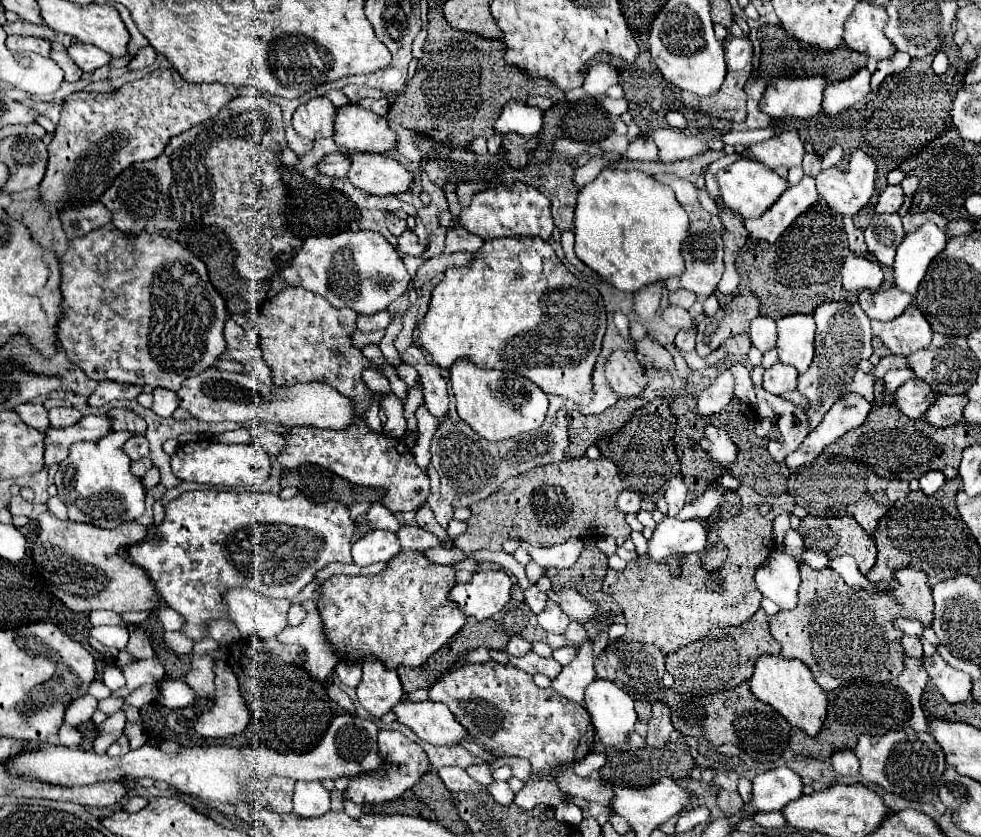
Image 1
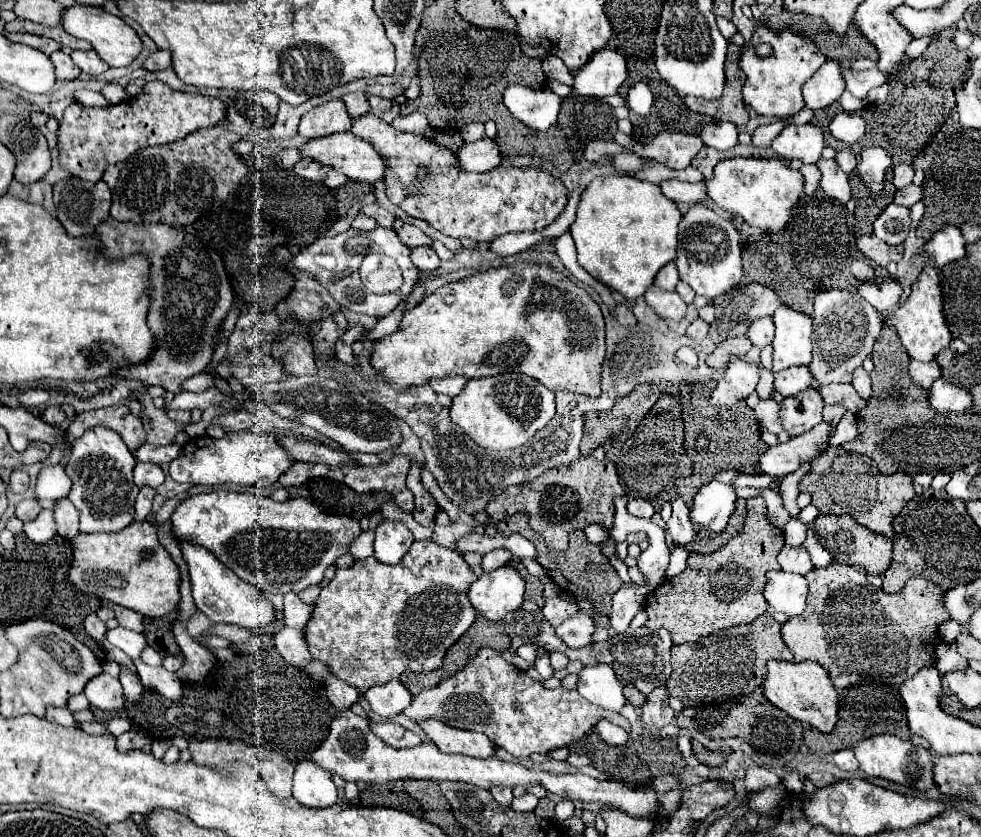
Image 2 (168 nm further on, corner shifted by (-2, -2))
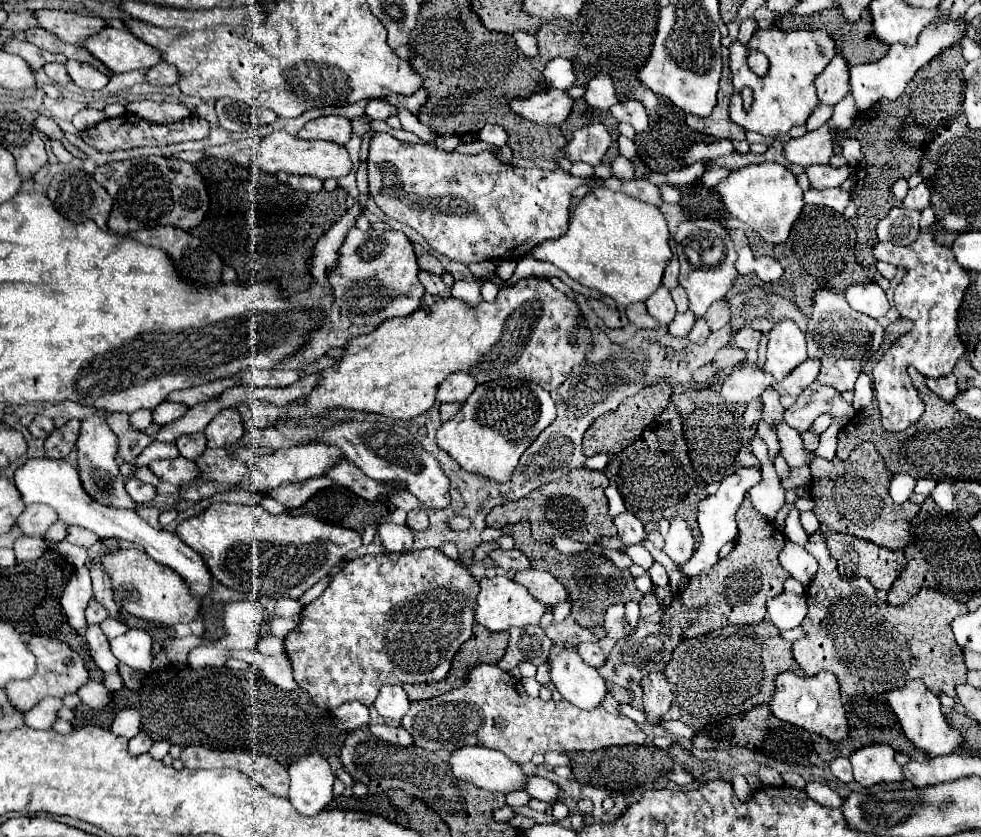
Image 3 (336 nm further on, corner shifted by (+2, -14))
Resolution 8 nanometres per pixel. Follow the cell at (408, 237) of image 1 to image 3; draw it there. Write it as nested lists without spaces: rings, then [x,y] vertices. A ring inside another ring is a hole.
[[[421,270],[419,272],[419,282],[425,286],[425,290],[429,292],[429,294],[433,294],[433,296],[443,296],[445,294],[445,284],[443,284],[443,280],[437,276],[437,274],[433,274],[433,272],[427,272],[427,270]]]

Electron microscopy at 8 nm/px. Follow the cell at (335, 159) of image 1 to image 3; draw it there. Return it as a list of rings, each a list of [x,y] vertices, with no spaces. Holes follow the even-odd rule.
[[[277,172],[275,174],[279,180],[283,180],[285,184],[289,184],[295,190],[303,190],[303,192],[319,192],[323,188],[323,182],[311,176],[293,176],[293,174],[285,174],[285,172]]]

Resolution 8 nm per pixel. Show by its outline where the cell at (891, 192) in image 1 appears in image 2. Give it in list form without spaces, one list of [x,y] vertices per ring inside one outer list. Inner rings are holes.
[[[909,184],[907,188],[901,188],[901,190],[895,192],[895,204],[907,206],[907,208],[911,208],[921,198],[923,198],[923,188],[915,186],[915,184]]]

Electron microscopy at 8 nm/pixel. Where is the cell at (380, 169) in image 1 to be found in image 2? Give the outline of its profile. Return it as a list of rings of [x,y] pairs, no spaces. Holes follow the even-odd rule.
[[[337,132],[337,134],[331,134],[331,136],[307,140],[299,148],[299,154],[303,158],[311,158],[311,160],[315,160],[319,164],[333,166],[333,170],[343,172],[351,180],[369,182],[369,184],[377,182],[377,180],[383,180],[385,170],[387,170],[387,166],[383,164],[383,160],[379,158],[379,154],[373,150],[373,146],[369,142],[365,142],[365,140],[359,140],[359,136],[355,136],[351,132]]]

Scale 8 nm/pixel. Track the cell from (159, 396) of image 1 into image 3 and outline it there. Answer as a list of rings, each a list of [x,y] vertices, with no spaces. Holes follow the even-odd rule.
[[[195,432],[195,434],[183,434],[175,440],[179,452],[183,458],[187,460],[197,460],[197,456],[203,454],[205,450],[205,434],[203,432]]]

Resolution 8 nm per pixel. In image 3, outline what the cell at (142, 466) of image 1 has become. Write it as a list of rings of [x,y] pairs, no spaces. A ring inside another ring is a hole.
[[[131,478],[131,480],[127,480],[125,482],[125,490],[129,492],[129,496],[141,506],[141,504],[149,504],[149,502],[153,502],[153,498],[155,498],[155,486],[151,486],[151,484],[147,484],[147,482],[141,482],[141,480],[135,480],[135,478]]]

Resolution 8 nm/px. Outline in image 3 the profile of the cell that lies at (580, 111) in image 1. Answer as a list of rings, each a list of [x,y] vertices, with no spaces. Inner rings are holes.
[[[575,100],[573,102],[573,108],[571,108],[571,114],[567,116],[567,120],[561,124],[561,134],[571,140],[571,134],[573,130],[577,128],[583,128],[587,124],[593,124],[601,120],[603,124],[607,124],[611,130],[615,128],[615,120],[607,114],[607,112],[597,112],[597,110],[591,110],[583,100]]]

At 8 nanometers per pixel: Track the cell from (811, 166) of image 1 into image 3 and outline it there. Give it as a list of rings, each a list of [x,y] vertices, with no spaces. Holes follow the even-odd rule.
[[[841,187],[827,188],[827,190],[807,190],[803,196],[805,204],[817,204],[817,206],[829,207],[835,212],[843,214],[851,196],[847,194],[847,190]]]

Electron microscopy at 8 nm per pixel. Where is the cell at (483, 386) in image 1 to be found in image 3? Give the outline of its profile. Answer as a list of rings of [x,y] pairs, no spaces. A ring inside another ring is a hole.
[[[515,378],[495,380],[489,384],[479,384],[473,390],[473,394],[461,406],[461,410],[437,430],[437,444],[447,454],[451,454],[461,464],[461,468],[489,476],[495,482],[507,482],[507,480],[511,480],[511,472],[517,466],[525,448],[529,448],[533,444],[533,440],[553,420],[555,420],[555,404],[547,390],[539,388],[535,382],[525,382],[525,380],[515,380]]]

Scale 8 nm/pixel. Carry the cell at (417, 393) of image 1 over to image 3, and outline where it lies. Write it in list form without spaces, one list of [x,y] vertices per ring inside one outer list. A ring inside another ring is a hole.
[[[415,508],[407,514],[407,526],[411,530],[425,530],[429,526],[429,518],[427,512],[423,508]]]

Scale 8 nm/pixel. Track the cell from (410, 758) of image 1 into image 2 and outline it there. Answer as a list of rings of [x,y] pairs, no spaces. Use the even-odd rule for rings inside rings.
[[[371,722],[371,732],[393,748],[413,748],[421,742],[421,736],[397,722]]]

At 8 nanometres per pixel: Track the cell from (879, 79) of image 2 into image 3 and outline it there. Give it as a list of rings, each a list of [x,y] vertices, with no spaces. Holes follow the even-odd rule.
[[[957,20],[957,22],[949,22],[949,24],[941,24],[941,26],[927,26],[917,44],[915,46],[905,46],[905,44],[893,44],[887,52],[885,58],[877,60],[877,62],[871,62],[871,64],[859,64],[859,66],[853,66],[851,68],[851,94],[855,98],[855,106],[859,110],[867,110],[871,108],[875,102],[879,102],[881,98],[887,98],[887,100],[897,100],[905,86],[909,84],[909,80],[913,78],[913,74],[925,66],[931,58],[935,58],[941,50],[953,46],[953,44],[959,44],[959,40],[963,38],[963,32],[965,32],[965,22],[963,20]]]

